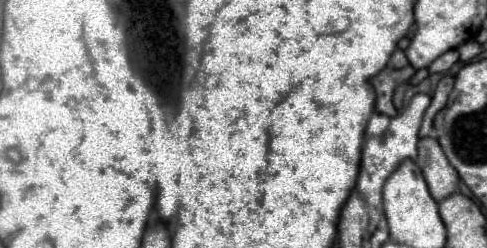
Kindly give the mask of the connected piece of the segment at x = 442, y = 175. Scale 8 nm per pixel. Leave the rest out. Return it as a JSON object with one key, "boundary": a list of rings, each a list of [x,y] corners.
{"boundary":[[[422,138],[418,142],[416,164],[420,166],[420,170],[426,178],[428,190],[436,202],[448,198],[450,194],[454,194],[458,190],[460,176],[456,174],[456,170],[452,168],[448,158],[444,156],[438,140]]]}

